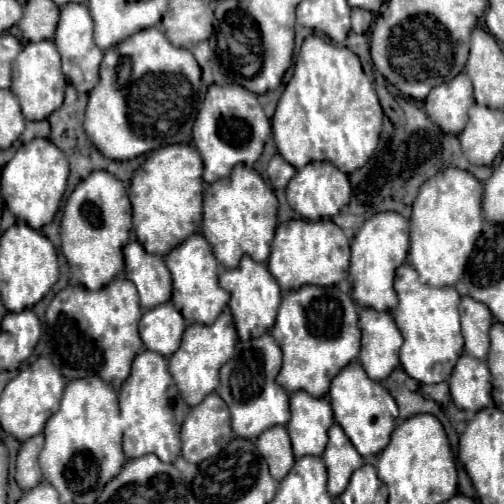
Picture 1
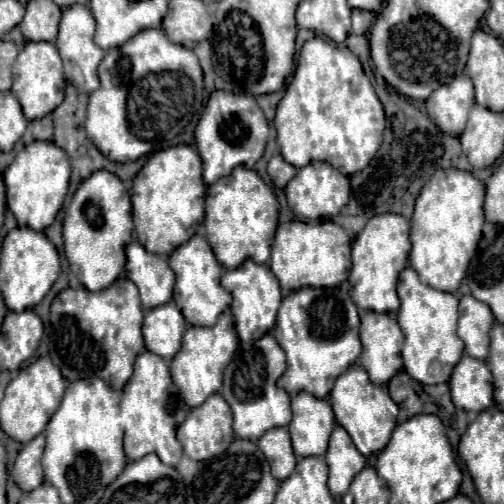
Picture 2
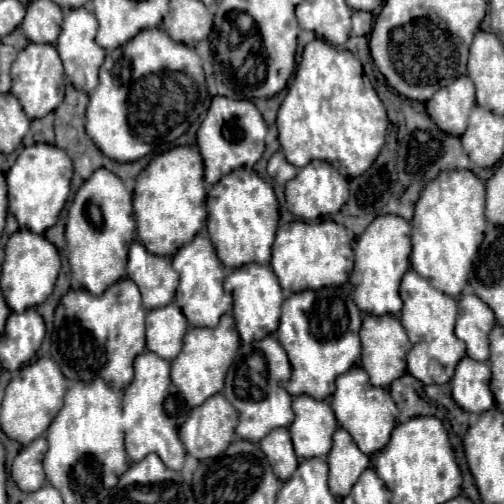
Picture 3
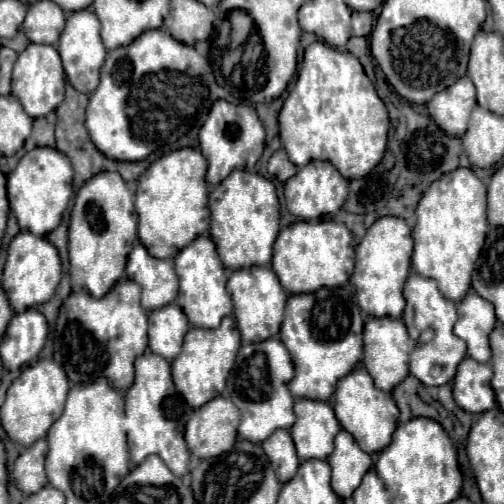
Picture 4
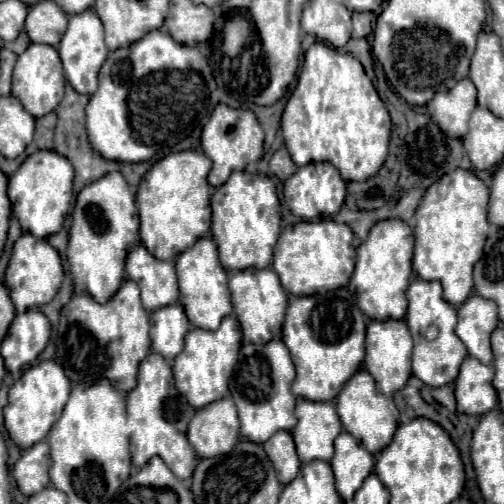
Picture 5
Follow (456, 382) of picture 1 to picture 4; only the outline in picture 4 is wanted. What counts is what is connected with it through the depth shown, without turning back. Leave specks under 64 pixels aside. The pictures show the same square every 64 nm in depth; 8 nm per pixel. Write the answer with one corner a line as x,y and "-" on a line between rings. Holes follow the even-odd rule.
466,356
456,372
454,378
454,398
456,404
472,414
486,412
496,406
496,398
490,386
492,366
482,364

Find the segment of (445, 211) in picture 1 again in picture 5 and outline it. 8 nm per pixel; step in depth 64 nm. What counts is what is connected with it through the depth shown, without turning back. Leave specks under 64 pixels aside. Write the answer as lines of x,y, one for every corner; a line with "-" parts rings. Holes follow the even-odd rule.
454,170
442,176
436,184
432,184
426,194
422,196
422,202
416,210
416,248
414,248
414,262
412,268
422,280
438,280
444,288
444,300
448,300
452,306
460,306
472,292
472,268
484,254
484,244
488,236
488,186
476,178
470,170

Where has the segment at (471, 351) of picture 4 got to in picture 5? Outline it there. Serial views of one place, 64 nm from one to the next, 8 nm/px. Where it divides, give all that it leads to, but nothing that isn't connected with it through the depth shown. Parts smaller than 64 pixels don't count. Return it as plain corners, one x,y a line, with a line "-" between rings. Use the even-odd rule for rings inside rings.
472,294
458,308
458,326
456,334
466,344
468,354
478,358
482,364
492,362
490,334
498,324
496,304
492,300
484,300
478,294

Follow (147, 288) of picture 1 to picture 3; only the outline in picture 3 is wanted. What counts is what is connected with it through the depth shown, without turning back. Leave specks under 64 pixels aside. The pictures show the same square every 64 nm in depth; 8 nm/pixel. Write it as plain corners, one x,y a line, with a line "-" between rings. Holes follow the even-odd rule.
140,242
130,246
128,278
138,284
146,310
162,308
174,300
176,272
172,272
170,258
150,254

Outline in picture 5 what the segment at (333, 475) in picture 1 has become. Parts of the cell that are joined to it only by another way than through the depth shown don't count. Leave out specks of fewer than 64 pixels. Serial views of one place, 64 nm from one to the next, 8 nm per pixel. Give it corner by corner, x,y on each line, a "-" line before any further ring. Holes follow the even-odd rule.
342,432
336,442
332,470
336,476
336,490
344,500
350,500
364,478
374,468
374,456
348,432

